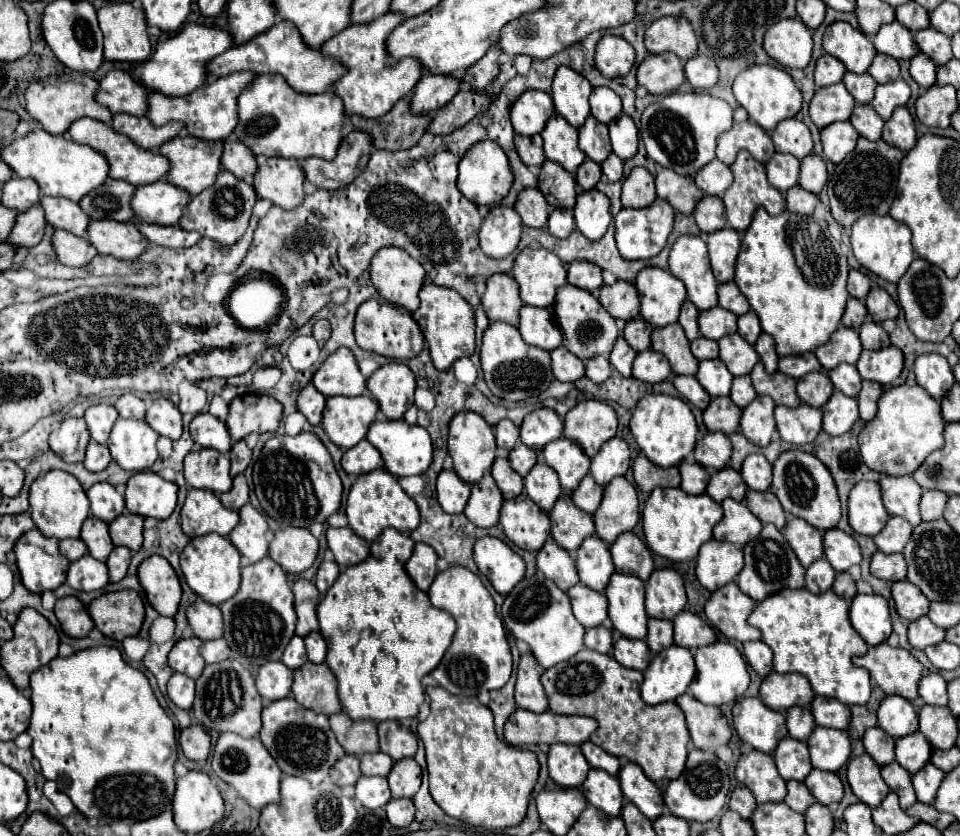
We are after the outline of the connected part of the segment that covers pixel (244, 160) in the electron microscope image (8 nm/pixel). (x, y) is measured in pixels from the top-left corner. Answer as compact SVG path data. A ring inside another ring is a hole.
M233 134L229 138L225 138L221 166L237 178L249 176L257 170L257 162L255 162L253 152L249 152Z

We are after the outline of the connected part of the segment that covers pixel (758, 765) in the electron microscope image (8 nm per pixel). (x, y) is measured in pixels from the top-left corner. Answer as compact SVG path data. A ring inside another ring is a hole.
M751 750L739 758L735 776L753 792L757 804L781 802L787 796L785 780L781 780L773 756L761 750Z

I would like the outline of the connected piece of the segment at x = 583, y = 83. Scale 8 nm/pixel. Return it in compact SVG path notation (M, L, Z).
M561 66L553 80L555 110L575 128L581 128L589 116L589 96L593 86L579 72Z

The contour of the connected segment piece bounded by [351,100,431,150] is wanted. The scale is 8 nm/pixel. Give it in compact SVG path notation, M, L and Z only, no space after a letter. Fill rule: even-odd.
M399 100L385 116L381 116L381 120L361 120L361 116L353 116L351 122L355 130L371 136L375 148L407 150L419 142L429 120L429 116L413 116L409 112L409 102Z

